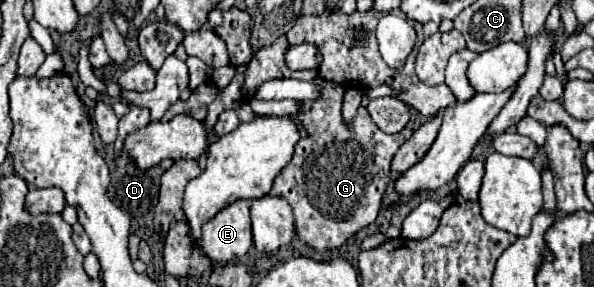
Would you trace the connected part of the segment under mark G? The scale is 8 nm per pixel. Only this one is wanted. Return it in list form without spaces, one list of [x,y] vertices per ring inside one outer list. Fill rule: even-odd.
[[[324,80],[322,100],[304,102],[306,112],[298,114],[298,120],[306,130],[306,134],[304,138],[300,138],[294,158],[290,160],[290,166],[282,170],[282,174],[274,180],[274,186],[270,190],[270,196],[282,196],[284,200],[288,200],[288,204],[294,210],[298,238],[316,252],[340,248],[350,236],[354,236],[358,230],[366,228],[376,220],[388,186],[390,162],[404,142],[402,134],[384,134],[382,130],[378,130],[366,108],[358,108],[352,126],[346,128],[342,120],[342,92],[344,92],[342,86],[334,86],[332,82]]]

